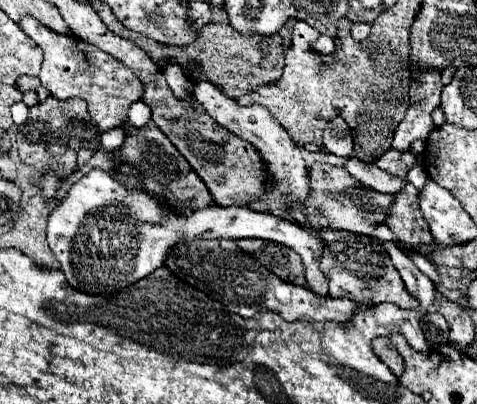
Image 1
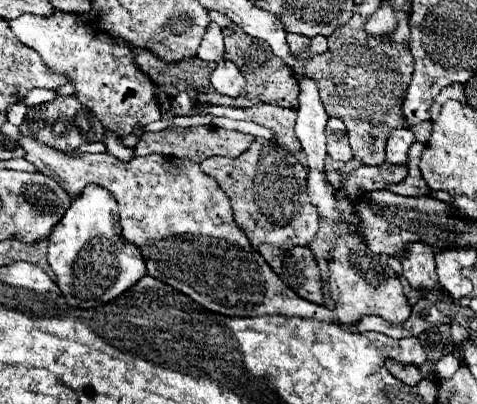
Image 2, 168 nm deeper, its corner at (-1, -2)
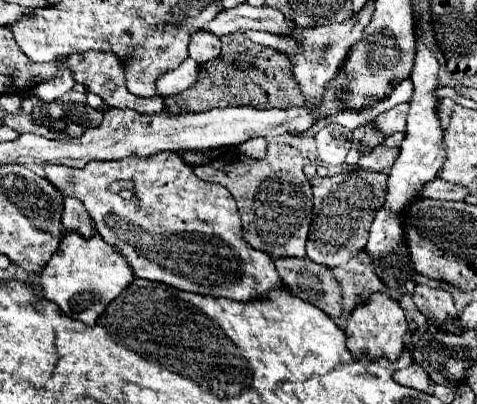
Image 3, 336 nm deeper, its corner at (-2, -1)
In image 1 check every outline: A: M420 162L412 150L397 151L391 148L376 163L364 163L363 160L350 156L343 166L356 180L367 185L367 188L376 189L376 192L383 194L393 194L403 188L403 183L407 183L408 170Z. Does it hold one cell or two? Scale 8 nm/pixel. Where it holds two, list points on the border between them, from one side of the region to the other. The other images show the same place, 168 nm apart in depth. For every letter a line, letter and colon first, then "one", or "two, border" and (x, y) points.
A: two, border (375, 165), (398, 178), (405, 179)

